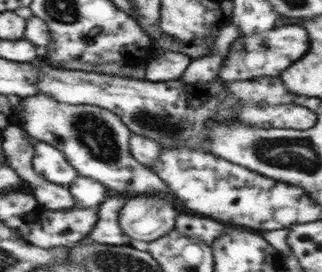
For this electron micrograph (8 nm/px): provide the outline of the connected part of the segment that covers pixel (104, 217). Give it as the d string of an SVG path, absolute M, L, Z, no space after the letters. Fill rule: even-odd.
M114 196L98 208L98 220L91 233L80 240L81 245L102 243L103 245L123 246L130 245L130 237L126 236L120 225L118 217L120 211L130 198L128 196Z

